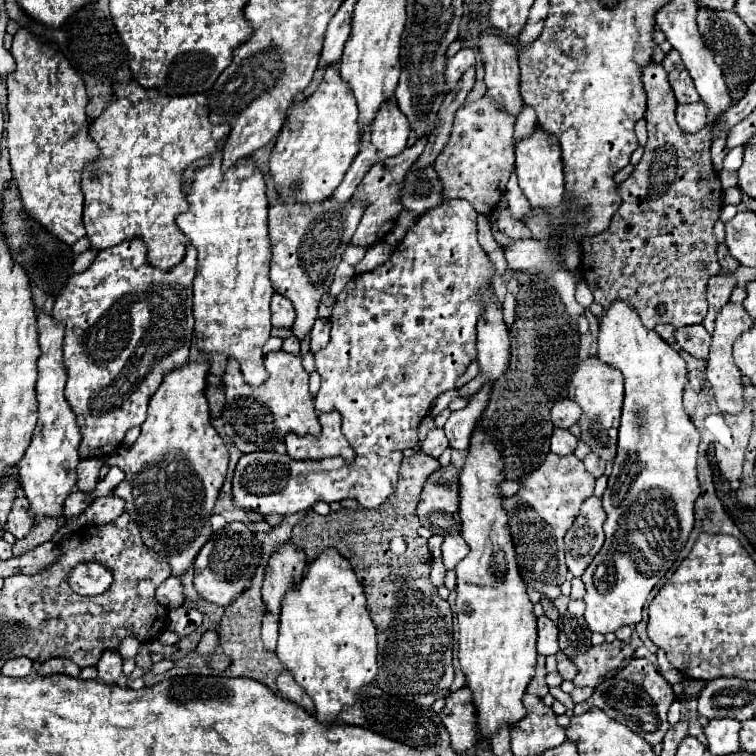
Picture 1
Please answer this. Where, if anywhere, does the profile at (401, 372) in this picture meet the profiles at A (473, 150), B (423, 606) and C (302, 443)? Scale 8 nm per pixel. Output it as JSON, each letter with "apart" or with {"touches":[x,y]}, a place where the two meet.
{"A":{"touches":[464,200]},"B":{"touches":[390,493]},"C":{"touches":[334,456]}}

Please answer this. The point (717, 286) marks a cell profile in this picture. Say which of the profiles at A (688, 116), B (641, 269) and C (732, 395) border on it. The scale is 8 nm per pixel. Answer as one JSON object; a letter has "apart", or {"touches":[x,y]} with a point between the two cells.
{"A":"apart","B":{"touches":[706,297]},"C":{"touches":[715,317]}}

